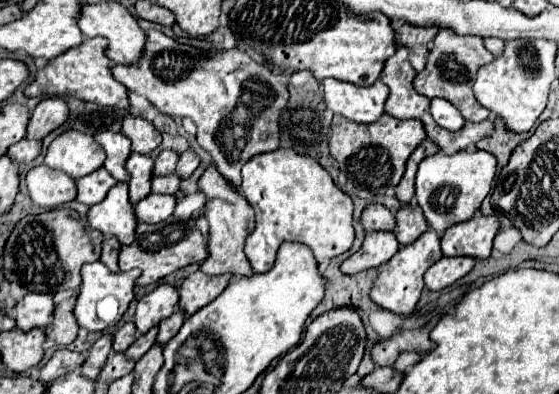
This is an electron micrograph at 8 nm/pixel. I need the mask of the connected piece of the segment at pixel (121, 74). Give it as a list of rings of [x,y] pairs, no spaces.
[[[151,31],[147,35],[145,55],[137,65],[113,65],[113,77],[123,83],[129,91],[147,97],[161,113],[169,117],[189,117],[197,125],[197,143],[211,153],[217,169],[235,187],[241,185],[241,167],[253,155],[273,151],[279,147],[279,117],[283,107],[287,107],[289,73],[275,75],[267,63],[257,63],[239,47],[229,51],[199,51],[195,47],[183,45],[163,31]]]

